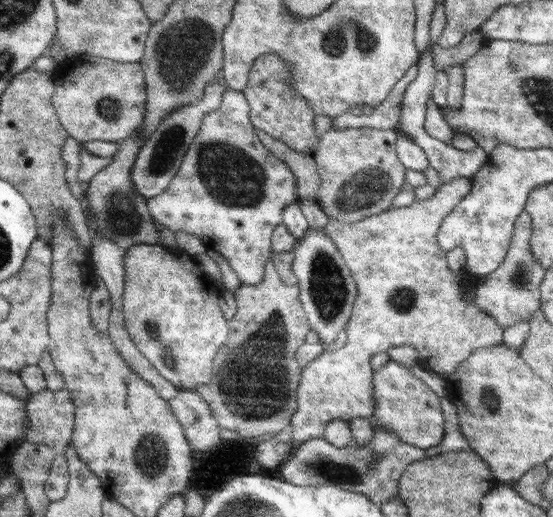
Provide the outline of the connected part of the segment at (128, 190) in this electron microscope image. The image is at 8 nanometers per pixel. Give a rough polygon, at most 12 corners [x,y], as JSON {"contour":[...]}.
{"contour":[[137,128],[91,179],[81,202],[90,233],[123,249],[163,246],[131,180]]}

